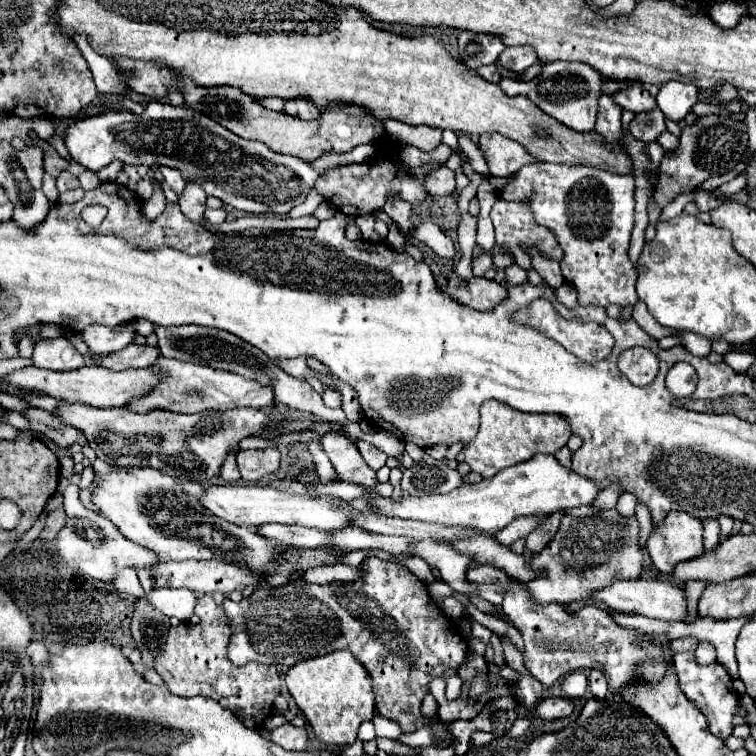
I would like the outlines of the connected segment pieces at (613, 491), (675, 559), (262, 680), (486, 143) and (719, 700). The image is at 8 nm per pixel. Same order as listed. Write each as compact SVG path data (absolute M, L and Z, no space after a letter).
M611 485L607 491L603 489L603 491L595 497L595 501L591 503L591 507L597 509L597 511L601 511L601 509L613 509L615 503L617 503L617 499L619 499L619 487L617 487L617 485Z
M671 511L663 525L647 539L647 551L653 565L671 575L677 563L691 561L705 553L703 549L703 523L679 511Z
M203 595L197 601L195 613L201 615L201 623L193 625L193 623L179 623L177 627L169 629L167 641L163 645L163 651L155 657L155 671L163 677L167 689L179 697L195 697L195 695L203 695L203 697L211 697L215 701L219 701L223 707L231 709L247 727L259 729L263 727L265 719L271 715L271 705L273 699L281 693L281 679L279 673L273 665L245 665L245 667L235 667L227 661L227 645L229 645L229 637L231 637L231 625L229 625L229 617L223 613L223 607L217 605L213 601L213 595Z
M499 133L481 135L477 145L485 153L491 175L497 177L509 177L519 167L531 165L531 161L535 161L535 157L527 155L527 151L517 141L511 141Z
M675 653L673 655L673 665L675 671L679 675L679 683L683 693L695 701L695 705L701 709L701 713L707 717L707 725L709 731L719 737L725 739L729 737L731 729L733 729L733 719L735 719L735 711L739 709L739 695L735 693L733 685L731 685L731 677L725 671L723 665L719 663L711 663L711 665L699 665L695 659L695 653Z

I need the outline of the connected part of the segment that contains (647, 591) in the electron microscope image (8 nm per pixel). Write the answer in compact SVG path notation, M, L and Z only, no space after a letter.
M615 581L607 589L595 593L595 599L601 599L611 611L619 613L639 613L645 617L661 619L661 621L685 621L687 619L687 595L685 589L671 581Z

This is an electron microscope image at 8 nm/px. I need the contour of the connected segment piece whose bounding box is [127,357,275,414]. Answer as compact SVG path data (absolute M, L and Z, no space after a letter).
M159 357L155 365L159 365L159 369L167 373L167 381L163 381L163 385L159 385L159 389L155 389L151 395L135 399L127 405L139 413L141 411L145 413L147 409L163 407L176 413L195 414L205 409L225 409L225 411L237 407L261 409L261 407L271 407L275 403L271 385L261 385L259 381L245 379L231 371L219 371L195 363L181 363L177 359L165 359L165 357Z

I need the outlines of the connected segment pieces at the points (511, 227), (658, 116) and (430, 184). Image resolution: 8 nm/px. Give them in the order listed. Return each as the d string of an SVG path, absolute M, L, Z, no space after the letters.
M497 201L491 209L491 219L495 225L495 239L499 247L511 251L515 263L523 269L531 269L531 259L527 259L525 245L537 245L547 257L561 261L563 251L557 247L555 235L541 225L535 225L531 209L523 203Z
M651 109L649 113L639 113L629 125L629 133L639 141L657 141L665 131L665 115L661 109Z
M441 167L431 177L427 177L427 193L433 197L443 197L443 195L453 195L457 191L457 181L455 173L449 167Z

